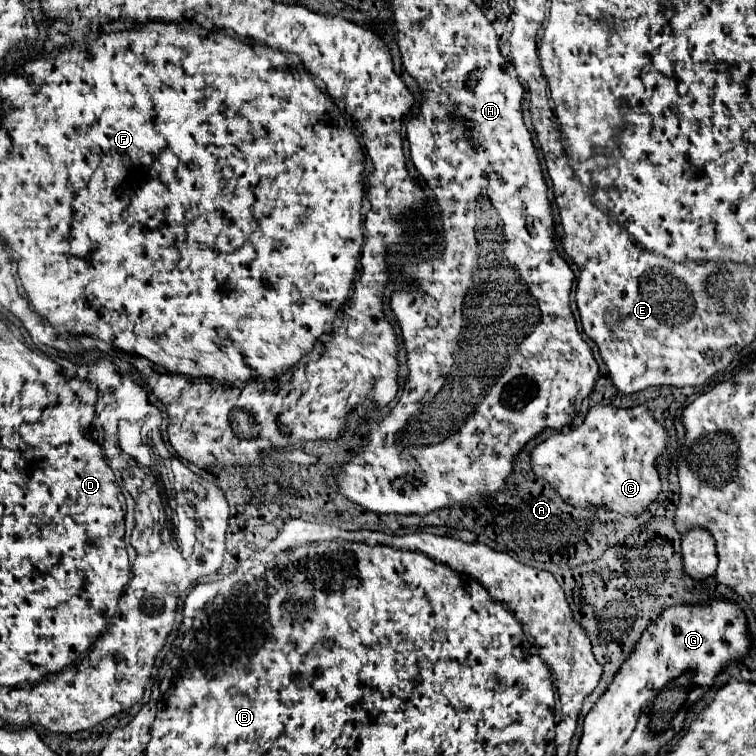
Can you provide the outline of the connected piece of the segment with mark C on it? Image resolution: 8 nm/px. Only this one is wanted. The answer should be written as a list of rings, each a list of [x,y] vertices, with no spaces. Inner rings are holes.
[[[596,405],[572,433],[554,433],[536,445],[532,469],[552,483],[570,505],[604,505],[624,515],[640,515],[660,493],[656,459],[664,453],[666,445],[668,433],[646,405],[632,409]]]

